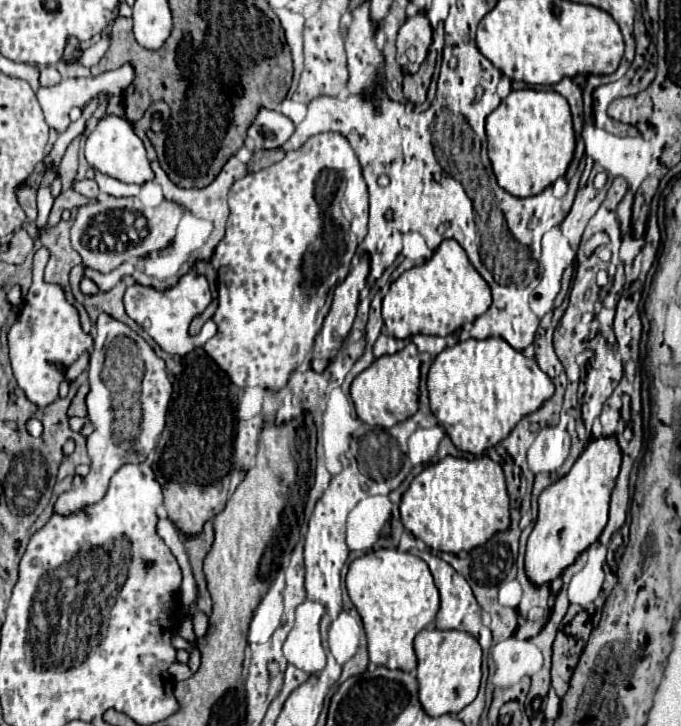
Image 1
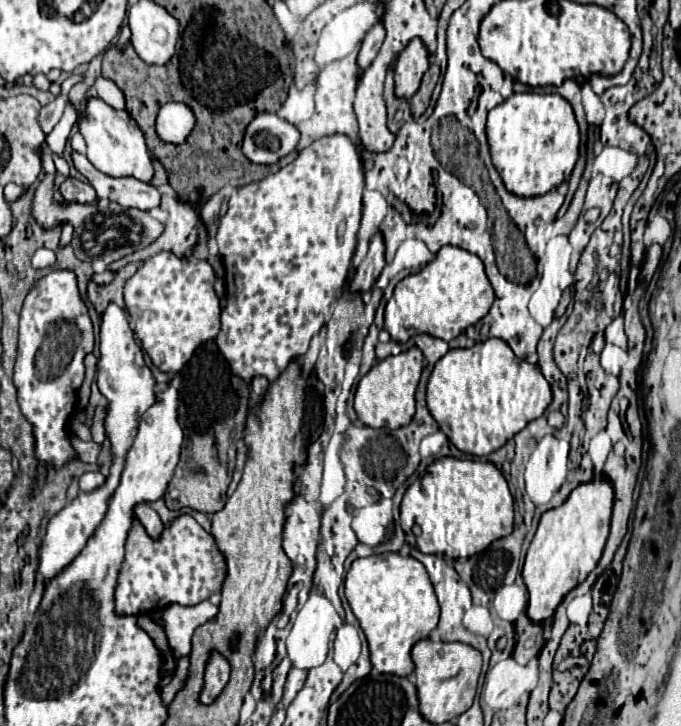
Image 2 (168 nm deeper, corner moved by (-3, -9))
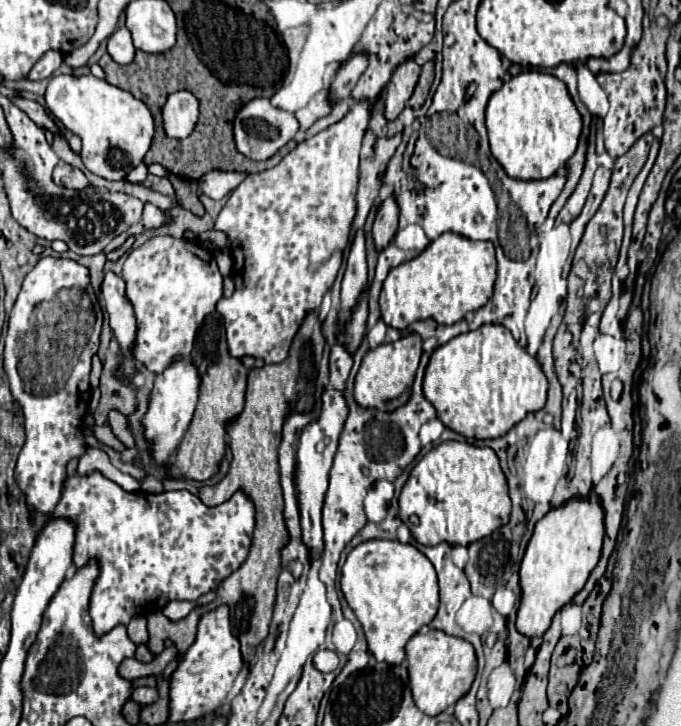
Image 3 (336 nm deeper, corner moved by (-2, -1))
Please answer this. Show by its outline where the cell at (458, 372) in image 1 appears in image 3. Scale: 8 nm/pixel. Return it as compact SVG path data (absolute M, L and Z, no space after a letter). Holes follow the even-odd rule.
M482 325L440 345L426 367L424 395L434 405L438 419L466 439L496 439L506 435L528 413L546 403L548 379L536 357L518 347L502 325Z

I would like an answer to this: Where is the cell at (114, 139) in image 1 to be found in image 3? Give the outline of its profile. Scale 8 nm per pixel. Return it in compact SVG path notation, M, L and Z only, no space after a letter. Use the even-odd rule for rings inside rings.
M54 75L44 97L48 111L82 139L80 157L88 171L110 181L122 181L142 163L154 135L154 119L148 107L128 91L96 79L94 75Z

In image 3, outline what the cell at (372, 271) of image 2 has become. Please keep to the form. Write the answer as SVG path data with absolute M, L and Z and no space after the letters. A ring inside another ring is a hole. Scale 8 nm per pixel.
M388 197L382 207L376 213L374 227L372 227L372 239L376 251L382 251L382 247L388 247L392 237L398 229L398 205L394 203L394 197Z

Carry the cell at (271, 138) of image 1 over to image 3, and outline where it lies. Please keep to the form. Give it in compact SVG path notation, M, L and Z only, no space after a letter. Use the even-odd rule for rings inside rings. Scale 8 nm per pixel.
M260 97L260 99L252 99L250 103L246 103L236 119L234 119L234 137L236 137L236 147L242 155L246 155L248 159L254 161L266 161L270 159L280 147L284 147L288 141L294 139L298 131L298 121L292 113L276 109L270 105L268 99Z

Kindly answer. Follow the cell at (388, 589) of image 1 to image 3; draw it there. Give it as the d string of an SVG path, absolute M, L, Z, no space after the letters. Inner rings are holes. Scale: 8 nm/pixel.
M372 539L354 547L342 567L340 589L358 617L376 661L400 665L408 639L428 625L438 611L438 581L432 563L414 545Z

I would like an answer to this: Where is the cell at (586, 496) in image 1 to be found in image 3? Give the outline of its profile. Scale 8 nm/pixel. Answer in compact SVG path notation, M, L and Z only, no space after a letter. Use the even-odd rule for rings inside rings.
M574 497L564 505L550 509L534 527L532 539L520 563L522 599L518 607L516 629L526 637L544 635L554 613L572 601L584 587L590 571L596 567L604 539L604 507L592 497Z

